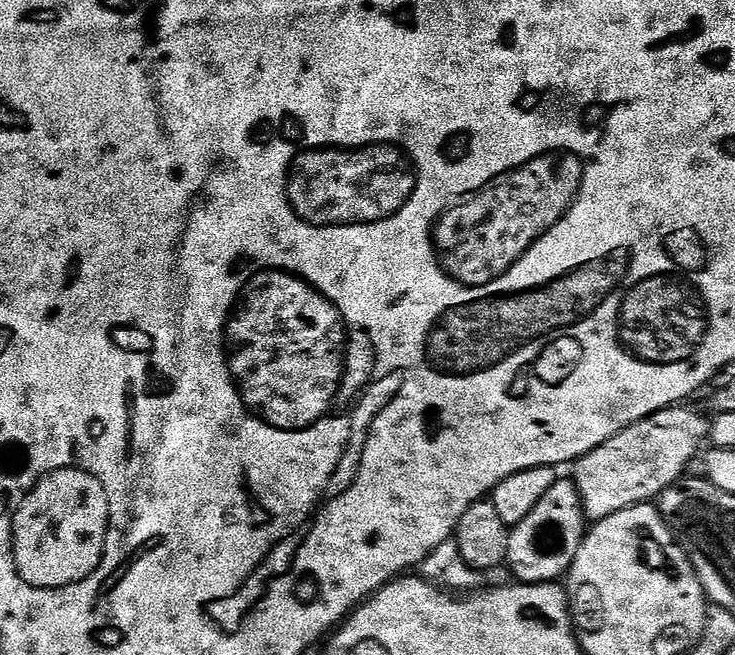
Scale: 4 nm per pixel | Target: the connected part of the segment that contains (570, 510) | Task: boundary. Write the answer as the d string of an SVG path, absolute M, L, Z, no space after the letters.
M557 479L556 484L550 486L550 490L546 490L542 502L538 502L538 506L534 506L534 510L530 510L530 514L526 514L526 518L522 518L522 522L515 524L509 531L507 567L512 567L512 572L516 575L513 577L521 584L551 584L559 581L572 567L585 535L586 515L580 491L571 479Z

